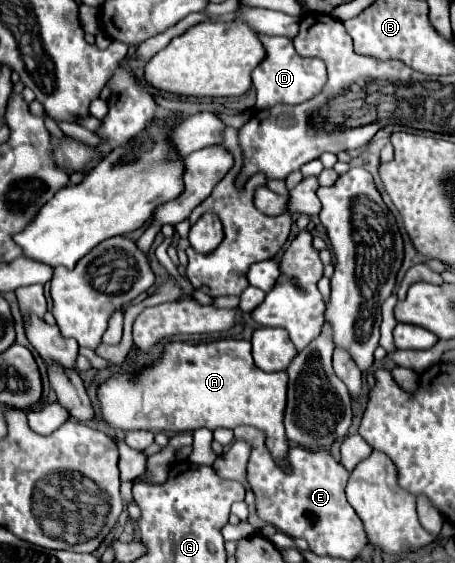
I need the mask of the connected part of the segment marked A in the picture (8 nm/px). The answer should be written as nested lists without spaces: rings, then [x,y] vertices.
[[[223,339],[223,341],[213,341],[213,343],[169,343],[165,347],[165,353],[161,359],[149,367],[143,369],[141,373],[129,375],[129,373],[117,373],[105,383],[99,385],[97,391],[99,403],[101,403],[101,415],[105,417],[105,423],[131,431],[131,429],[147,429],[147,431],[171,431],[171,433],[191,433],[199,427],[205,427],[209,431],[215,429],[235,429],[239,425],[249,425],[265,433],[265,445],[269,453],[273,455],[275,463],[289,473],[289,461],[287,451],[289,451],[289,439],[285,435],[285,425],[283,425],[283,415],[285,415],[285,405],[287,405],[287,373],[265,373],[261,371],[251,357],[251,343],[249,341],[237,341],[237,339]]]

